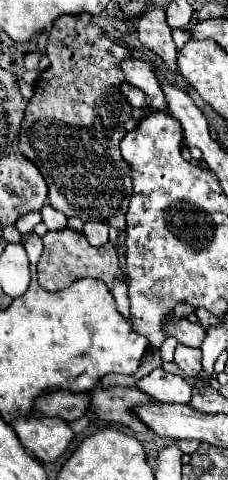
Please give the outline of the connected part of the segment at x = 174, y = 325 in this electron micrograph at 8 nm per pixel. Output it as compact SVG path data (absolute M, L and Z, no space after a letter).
M169 315L169 327L165 327L165 331L167 335L177 337L177 341L187 347L201 347L207 335L207 331L201 325L191 323L187 319L175 319L175 315Z

